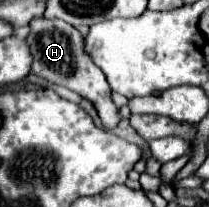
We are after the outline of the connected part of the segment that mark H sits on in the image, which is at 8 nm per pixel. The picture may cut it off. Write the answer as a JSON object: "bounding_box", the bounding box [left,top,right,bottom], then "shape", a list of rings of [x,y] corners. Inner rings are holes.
{"bounding_box":[27,17,119,129],"shape":[[[35,17],[35,21],[31,21],[29,27],[31,27],[31,33],[27,37],[27,45],[33,55],[31,71],[39,77],[45,77],[45,79],[49,79],[57,85],[63,85],[63,87],[79,93],[81,97],[89,99],[97,107],[103,127],[107,127],[107,129],[115,127],[119,123],[119,109],[111,101],[111,89],[107,85],[107,79],[103,77],[103,71],[99,67],[95,67],[91,57],[87,57],[87,53],[83,51],[85,37],[75,27],[71,27],[59,19],[51,21],[45,17]]]}

